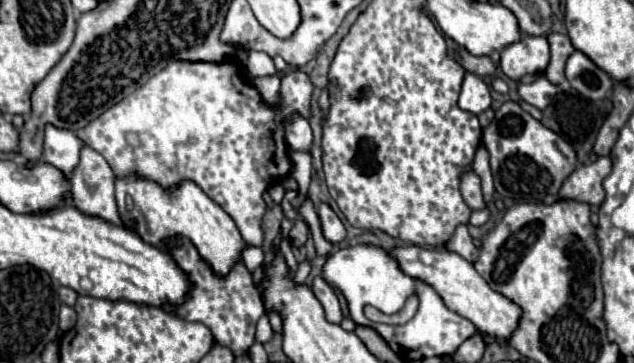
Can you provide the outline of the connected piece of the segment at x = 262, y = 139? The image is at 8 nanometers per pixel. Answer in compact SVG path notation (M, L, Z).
M171 62L133 94L105 110L105 114L95 118L85 130L97 130L97 152L109 162L115 176L137 172L145 178L161 182L167 188L177 186L181 180L193 180L235 220L237 230L247 244L261 246L265 238L265 202L261 194L273 182L281 182L291 170L289 148L285 144L285 118L293 112L309 118L313 86L309 76L301 70L285 74L281 78L283 104L279 108L273 108L261 98L257 88L249 86L247 80L241 78L241 74L241 66L235 62Z

